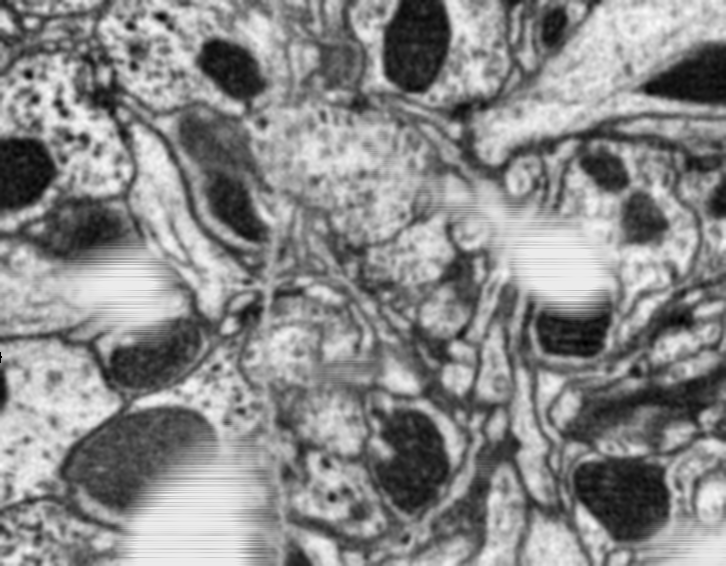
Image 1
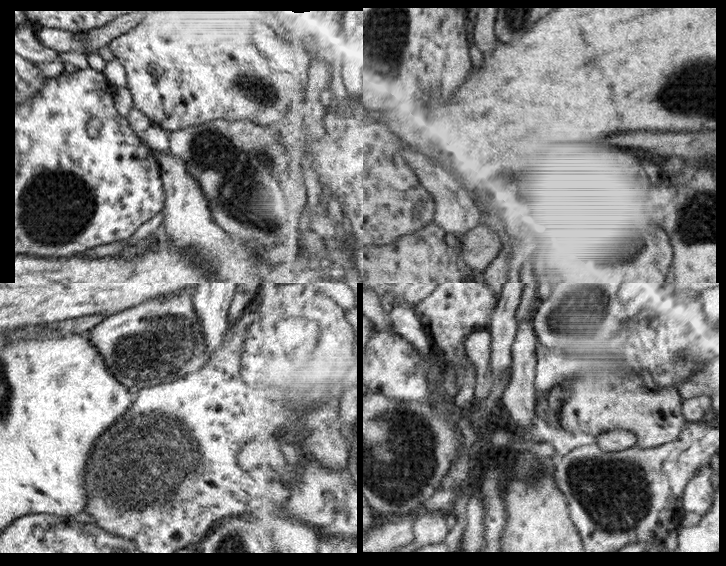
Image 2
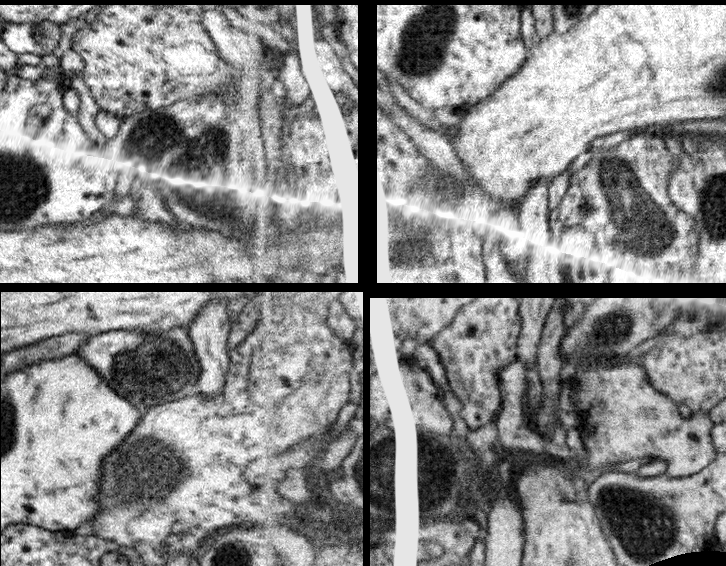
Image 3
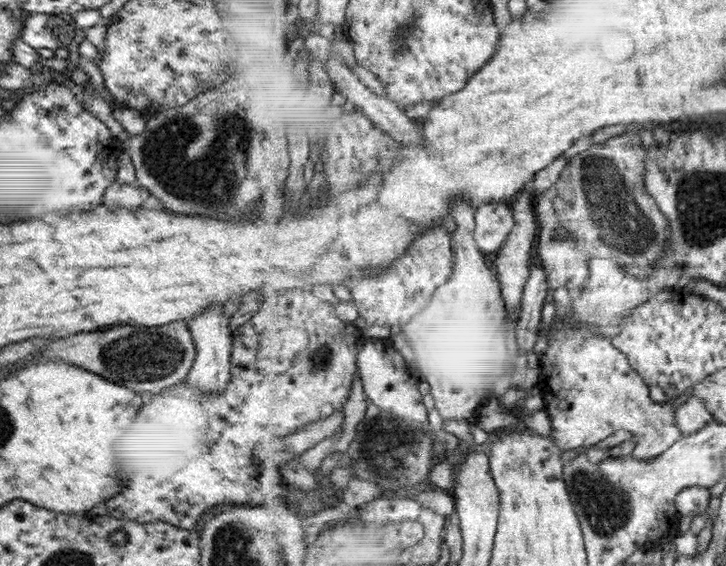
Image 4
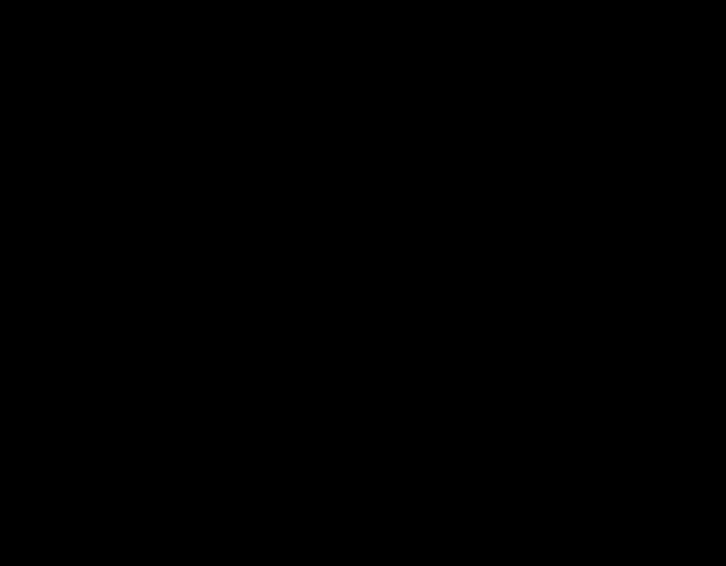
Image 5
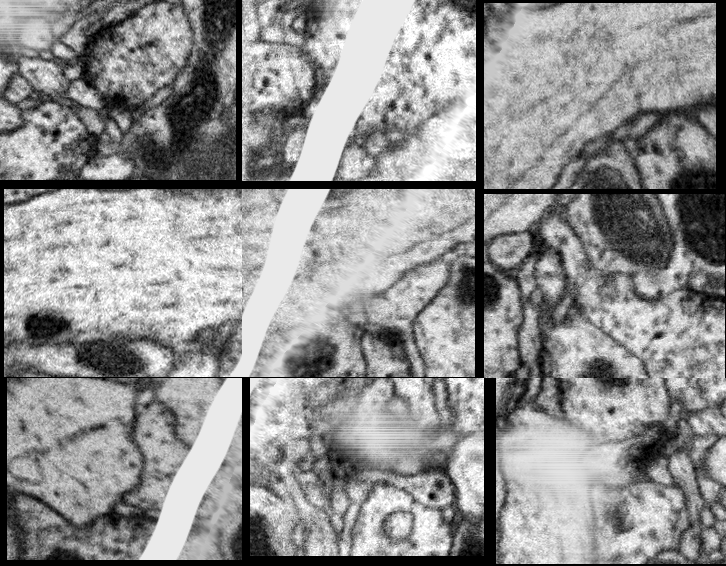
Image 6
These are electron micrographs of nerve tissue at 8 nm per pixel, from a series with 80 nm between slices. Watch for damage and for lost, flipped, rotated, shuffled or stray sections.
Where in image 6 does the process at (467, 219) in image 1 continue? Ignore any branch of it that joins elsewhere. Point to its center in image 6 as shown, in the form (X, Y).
(508, 250)

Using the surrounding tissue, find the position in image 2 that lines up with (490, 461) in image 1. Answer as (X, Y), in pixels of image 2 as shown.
(488, 457)

